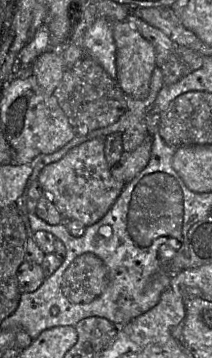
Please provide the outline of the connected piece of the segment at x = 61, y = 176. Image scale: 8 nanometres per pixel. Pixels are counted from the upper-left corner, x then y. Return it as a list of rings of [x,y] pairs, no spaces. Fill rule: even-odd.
[[[88,140],[40,171],[37,181],[43,194],[50,197],[63,218],[78,220],[85,226],[96,223],[113,206],[126,185],[111,174],[111,167],[105,159],[104,140]]]

